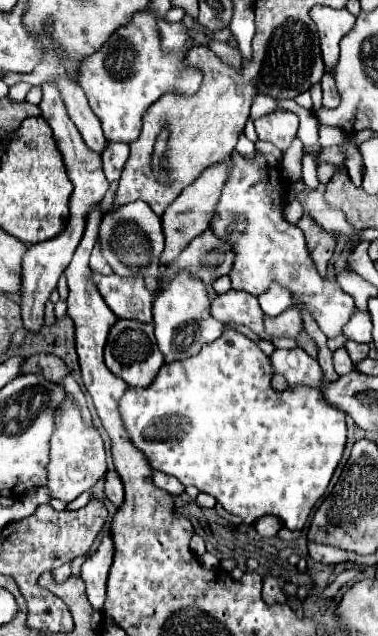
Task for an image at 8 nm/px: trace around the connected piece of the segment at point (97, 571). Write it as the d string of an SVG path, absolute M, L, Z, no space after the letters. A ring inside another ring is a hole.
M107 534L103 536L97 552L87 556L87 560L81 566L81 576L87 586L87 598L91 606L97 610L101 610L105 602L105 584L107 584L111 562L113 562L113 554L115 554L113 538L111 534Z

